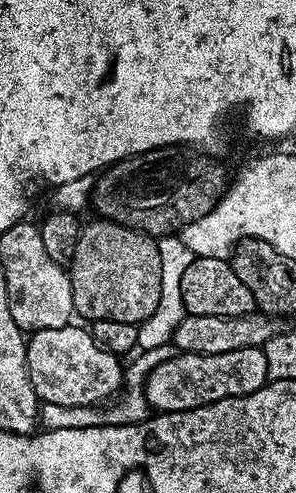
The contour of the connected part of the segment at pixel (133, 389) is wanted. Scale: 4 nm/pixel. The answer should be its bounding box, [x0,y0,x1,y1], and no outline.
[39,343,178,431]

